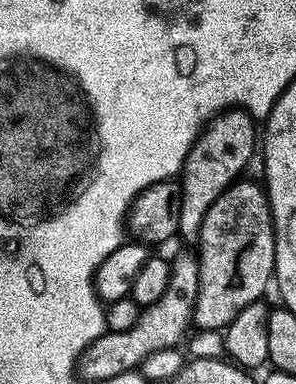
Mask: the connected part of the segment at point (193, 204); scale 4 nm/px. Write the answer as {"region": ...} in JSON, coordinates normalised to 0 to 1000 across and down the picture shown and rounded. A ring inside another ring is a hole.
{"region":[[[821,292],[733,297],[676,344],[676,357],[642,385],[601,471],[615,500],[615,552],[601,552],[601,612],[649,635],[672,633],[682,573],[709,552],[709,531],[764,500],[764,490],[814,461],[838,419],[872,401],[868,320]]]}

